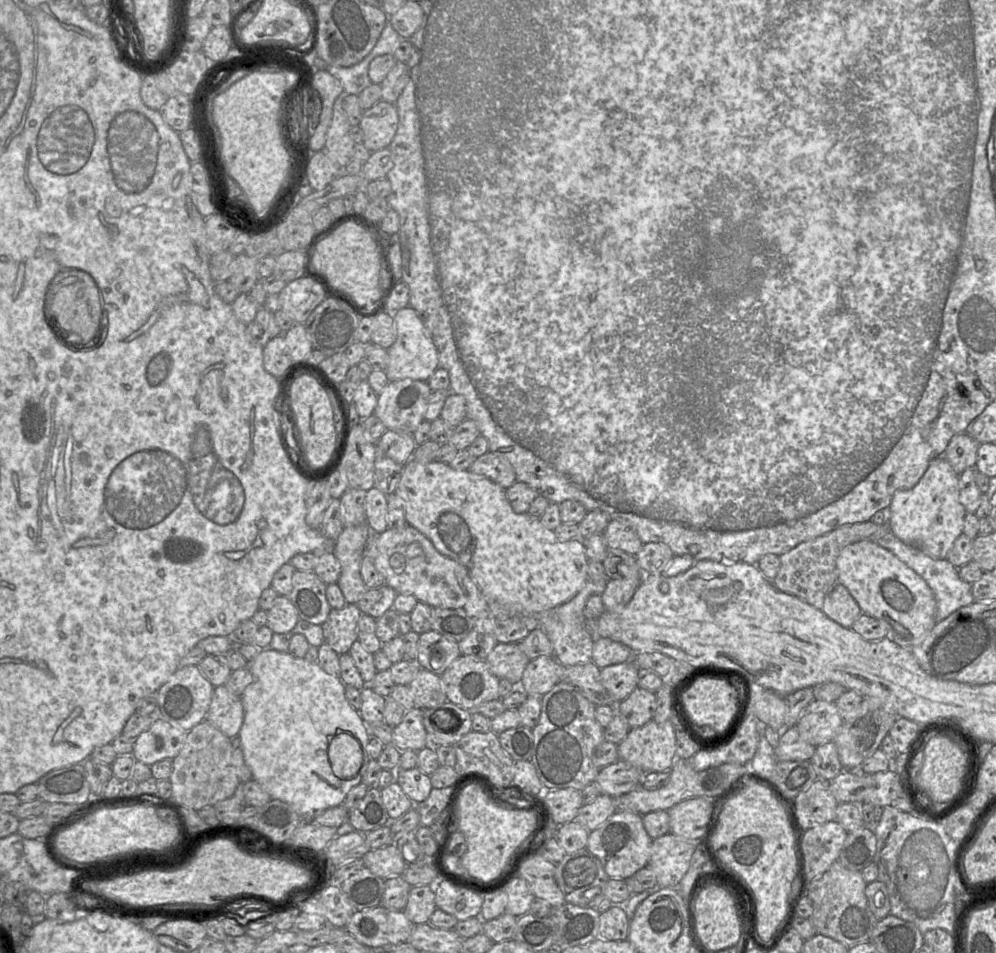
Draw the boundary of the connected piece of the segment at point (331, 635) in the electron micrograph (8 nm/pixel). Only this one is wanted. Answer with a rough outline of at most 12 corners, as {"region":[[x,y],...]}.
{"region":[[357,604],[331,609],[321,625],[325,643],[338,655],[357,640]]}

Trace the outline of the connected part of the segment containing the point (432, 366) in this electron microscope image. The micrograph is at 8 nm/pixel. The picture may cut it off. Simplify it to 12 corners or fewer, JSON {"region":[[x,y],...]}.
{"region":[[409,306],[393,313],[389,381],[428,381],[438,353]]}

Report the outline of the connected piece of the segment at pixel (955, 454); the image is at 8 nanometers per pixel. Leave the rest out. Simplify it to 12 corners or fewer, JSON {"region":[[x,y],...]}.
{"region":[[953,436],[943,457],[960,475],[975,468],[980,443]]}

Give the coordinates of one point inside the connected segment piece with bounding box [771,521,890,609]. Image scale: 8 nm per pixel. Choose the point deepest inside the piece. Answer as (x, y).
(809, 571)

